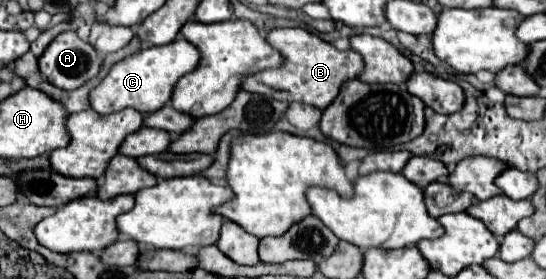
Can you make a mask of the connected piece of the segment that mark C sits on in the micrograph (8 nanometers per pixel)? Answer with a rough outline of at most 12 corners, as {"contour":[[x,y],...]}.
{"contour":[[179,37],[119,61],[91,91],[101,115],[171,101],[199,65]]}

